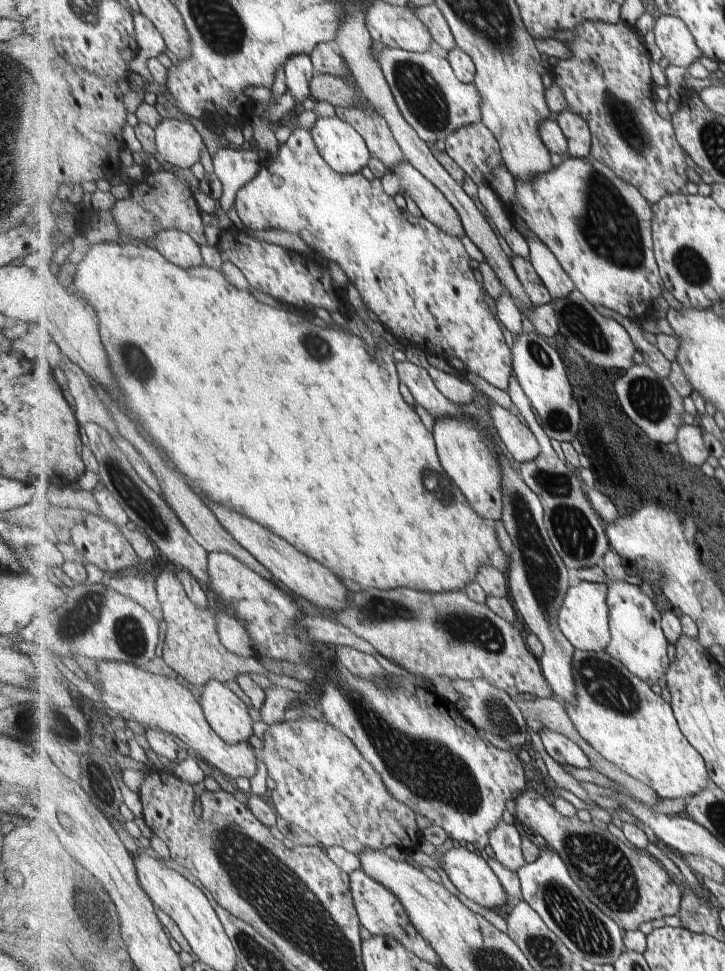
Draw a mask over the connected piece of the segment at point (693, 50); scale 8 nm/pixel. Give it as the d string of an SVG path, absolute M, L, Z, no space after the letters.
M675 14L656 15L656 45L670 64L689 68L703 55L689 26Z

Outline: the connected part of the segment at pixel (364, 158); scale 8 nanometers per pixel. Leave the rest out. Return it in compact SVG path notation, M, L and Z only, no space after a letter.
M339 116L319 118L311 128L317 150L341 174L357 174L371 160L364 135Z

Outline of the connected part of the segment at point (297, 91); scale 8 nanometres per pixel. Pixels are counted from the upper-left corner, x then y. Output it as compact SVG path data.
M295 54L285 62L284 72L286 86L294 96L296 109L311 96L311 80L315 76L316 68L309 54Z

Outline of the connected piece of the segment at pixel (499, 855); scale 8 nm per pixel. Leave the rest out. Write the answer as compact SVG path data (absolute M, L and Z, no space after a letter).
M501 822L501 826L497 826L489 834L489 845L497 860L511 872L516 873L523 866L527 866L527 860L523 854L523 838L514 824Z

